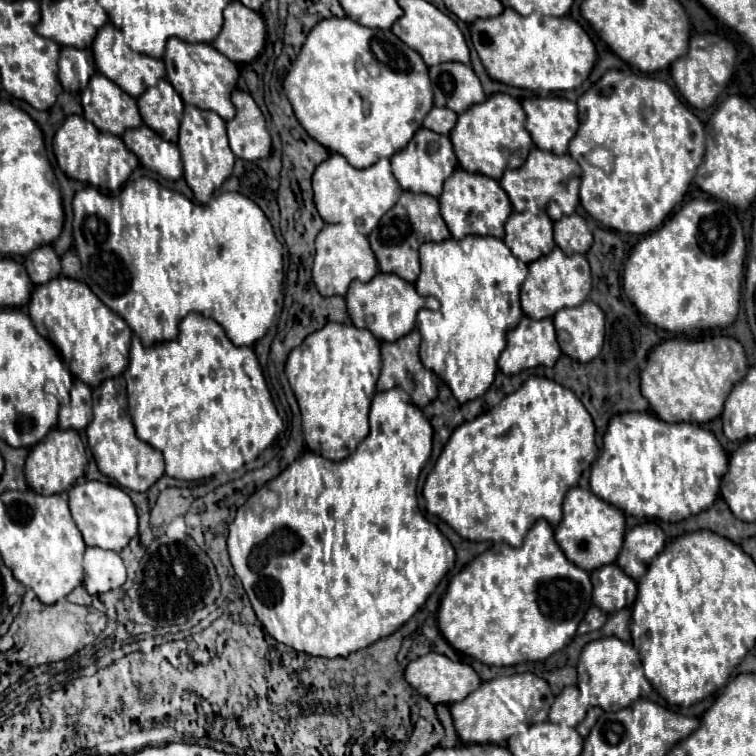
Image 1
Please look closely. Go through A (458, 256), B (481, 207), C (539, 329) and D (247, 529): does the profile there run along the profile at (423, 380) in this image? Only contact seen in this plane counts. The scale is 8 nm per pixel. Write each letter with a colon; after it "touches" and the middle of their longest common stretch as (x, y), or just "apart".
A: touches (420, 358)
B: apart
C: apart
D: touches (402, 391)

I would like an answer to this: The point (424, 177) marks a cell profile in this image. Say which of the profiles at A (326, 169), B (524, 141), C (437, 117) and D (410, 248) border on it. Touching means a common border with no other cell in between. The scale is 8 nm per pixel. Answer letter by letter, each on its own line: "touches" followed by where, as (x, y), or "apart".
A: touches (394, 176)
B: touches (453, 150)
C: touches (435, 131)
D: touches (422, 192)

